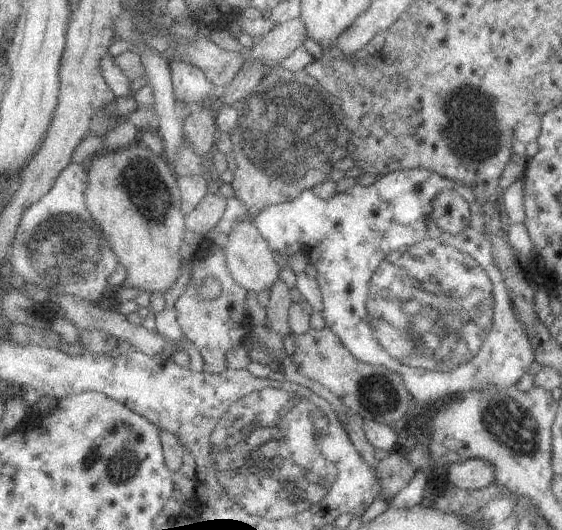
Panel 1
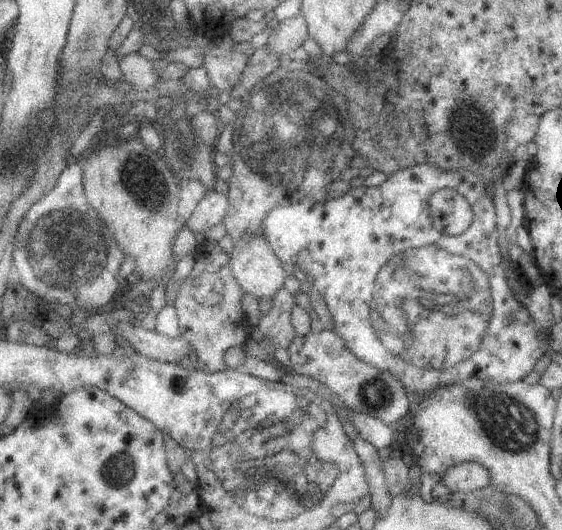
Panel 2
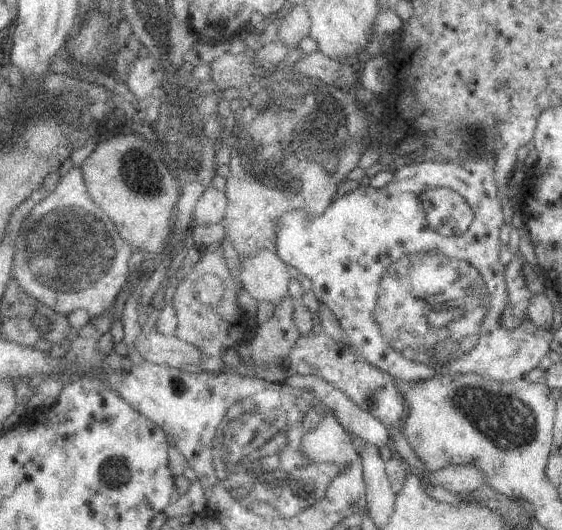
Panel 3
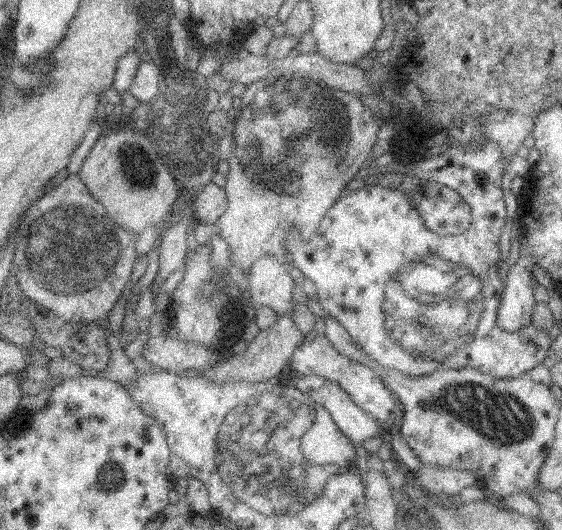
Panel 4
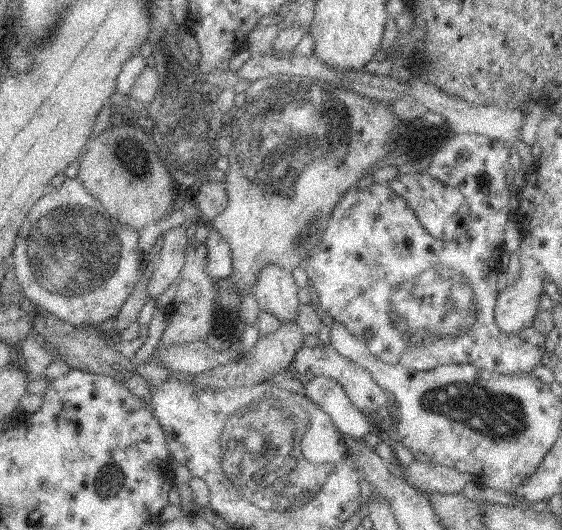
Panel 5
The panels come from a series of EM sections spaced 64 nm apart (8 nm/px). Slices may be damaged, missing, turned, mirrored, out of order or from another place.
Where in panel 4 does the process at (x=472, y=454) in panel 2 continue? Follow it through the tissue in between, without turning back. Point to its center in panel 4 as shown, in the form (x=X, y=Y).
(x=501, y=429)

